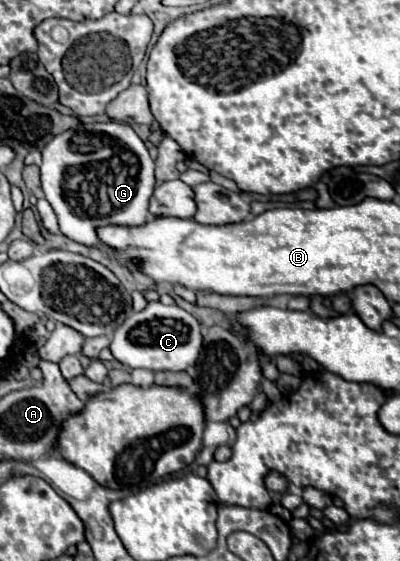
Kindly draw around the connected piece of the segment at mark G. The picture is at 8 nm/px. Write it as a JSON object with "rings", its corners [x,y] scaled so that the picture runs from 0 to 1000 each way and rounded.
{"rings":[[[298,216],[203,219],[113,258],[103,330],[163,422],[218,440],[263,440],[243,422],[248,405],[348,405],[368,398],[373,351],[388,330],[383,301],[383,283],[328,223]]]}

